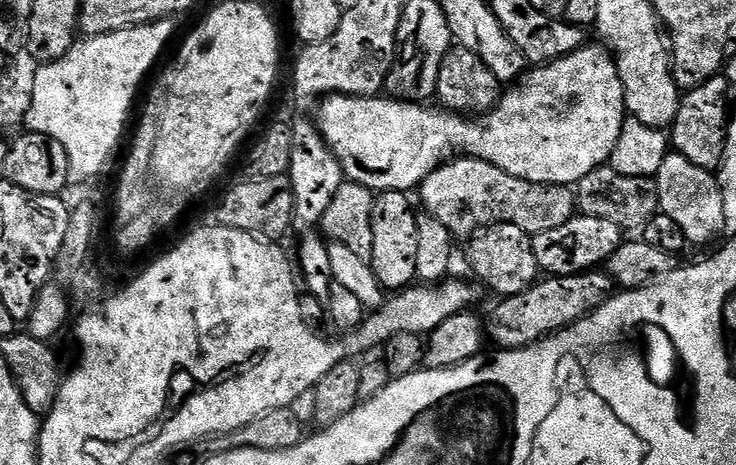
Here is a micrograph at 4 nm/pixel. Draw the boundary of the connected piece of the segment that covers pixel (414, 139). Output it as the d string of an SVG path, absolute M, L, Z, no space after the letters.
M592 42L585 43L584 47L579 48L578 50L574 50L570 54L566 54L562 58L558 58L557 60L551 60L549 64L541 64L539 66L533 67L531 70L525 71L524 75L520 77L519 80L515 81L501 95L500 100L496 104L495 108L489 110L489 112L477 115L475 118L469 118L464 114L457 114L451 110L445 110L443 107L435 106L436 108L428 108L432 106L425 106L420 102L409 102L406 100L397 100L395 98L383 98L384 100L380 100L381 98L377 98L376 96L341 96L339 94L333 94L327 99L323 101L324 104L320 108L320 120L318 119L318 127L320 130L320 135L322 139L328 143L328 147L332 149L333 154L340 159L340 164L344 167L344 175L347 177L351 183L361 184L362 186L366 186L367 188L371 188L373 193L379 194L382 192L406 192L411 193L413 190L419 189L420 185L424 183L424 180L427 176L432 173L436 168L440 167L442 164L447 164L449 160L453 159L457 154L464 158L471 158L474 160L485 160L486 162L490 162L494 166L498 166L502 170L506 170L506 174L514 174L514 178L522 178L526 182L538 182L539 184L566 184L569 186L575 186L579 184L582 178L586 178L586 174L590 174L594 170L598 170L599 168L605 167L611 161L612 155L614 154L614 146L618 146L618 138L622 134L622 126L624 125L624 121L626 119L626 109L624 107L624 87L622 86L622 78L620 77L620 68L616 64L615 55L607 47L601 46L599 48L598 45L592 44Z

